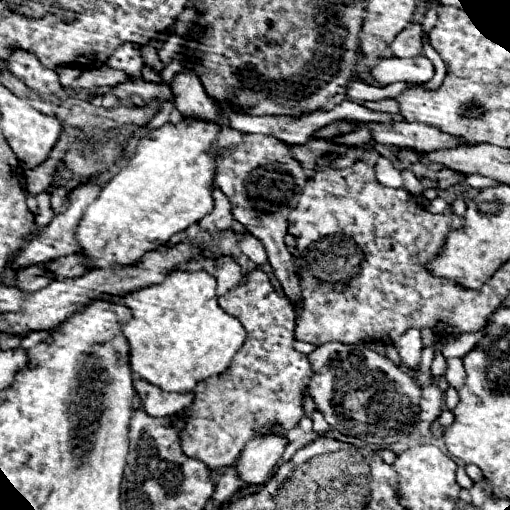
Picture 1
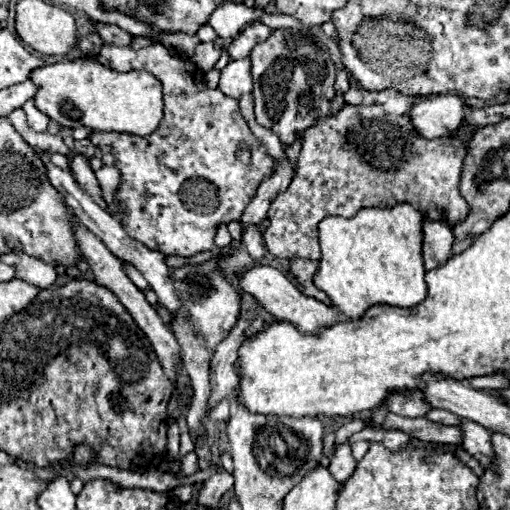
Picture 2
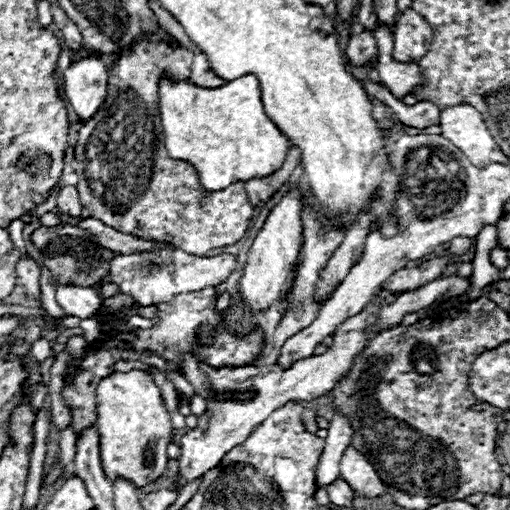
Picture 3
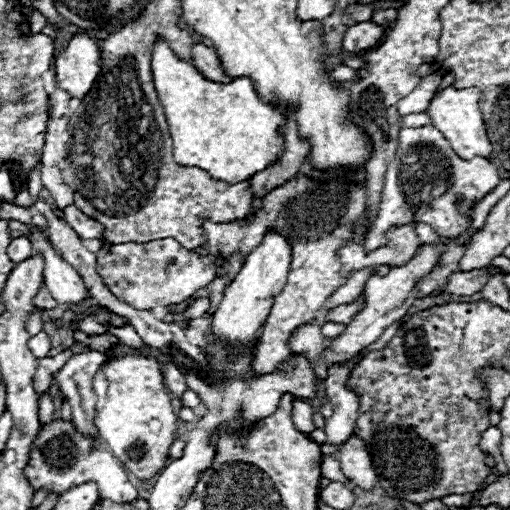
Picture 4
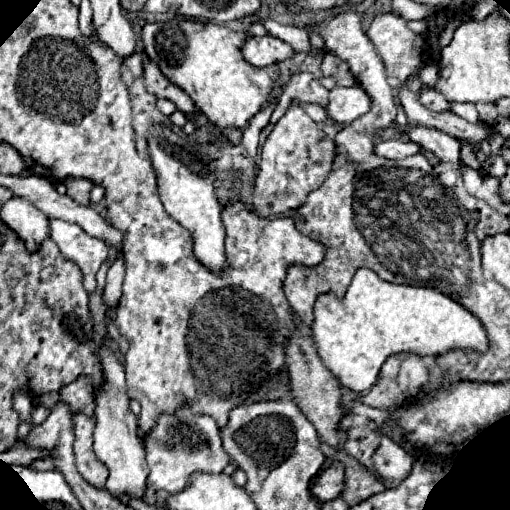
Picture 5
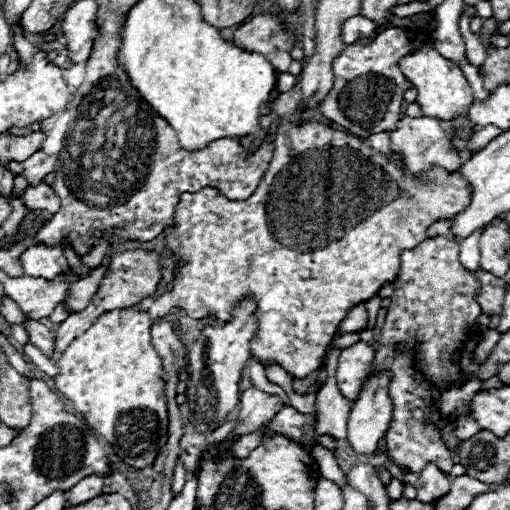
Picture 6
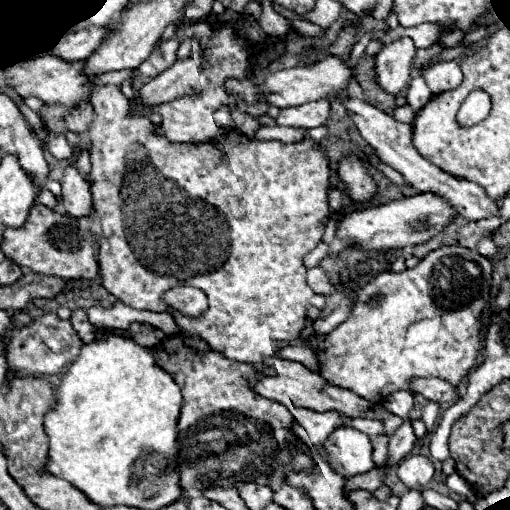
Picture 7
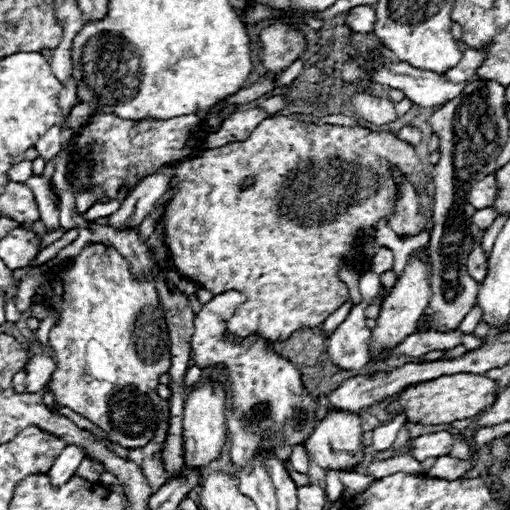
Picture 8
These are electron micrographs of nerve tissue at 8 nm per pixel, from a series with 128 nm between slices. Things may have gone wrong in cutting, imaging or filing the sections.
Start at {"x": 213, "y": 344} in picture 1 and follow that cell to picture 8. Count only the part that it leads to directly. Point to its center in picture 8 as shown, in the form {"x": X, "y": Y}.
{"x": 173, "y": 51}

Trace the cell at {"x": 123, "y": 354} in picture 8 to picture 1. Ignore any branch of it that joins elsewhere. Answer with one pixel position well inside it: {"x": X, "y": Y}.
{"x": 496, "y": 222}

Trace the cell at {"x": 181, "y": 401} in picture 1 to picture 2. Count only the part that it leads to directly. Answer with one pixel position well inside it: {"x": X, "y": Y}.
{"x": 437, "y": 241}

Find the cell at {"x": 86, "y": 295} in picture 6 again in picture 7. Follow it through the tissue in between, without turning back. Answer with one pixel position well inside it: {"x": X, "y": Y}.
{"x": 301, "y": 353}

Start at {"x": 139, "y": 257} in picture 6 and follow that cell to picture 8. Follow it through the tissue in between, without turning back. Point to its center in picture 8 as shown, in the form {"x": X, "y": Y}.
{"x": 33, "y": 377}

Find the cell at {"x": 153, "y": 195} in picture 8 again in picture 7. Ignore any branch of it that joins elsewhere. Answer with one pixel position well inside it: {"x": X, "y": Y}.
{"x": 302, "y": 386}

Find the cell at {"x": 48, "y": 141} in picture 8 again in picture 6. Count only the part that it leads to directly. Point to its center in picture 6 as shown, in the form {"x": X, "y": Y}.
{"x": 39, "y": 165}

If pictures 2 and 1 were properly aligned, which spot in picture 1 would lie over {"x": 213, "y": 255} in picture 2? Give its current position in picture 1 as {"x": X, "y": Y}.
{"x": 286, "y": 223}

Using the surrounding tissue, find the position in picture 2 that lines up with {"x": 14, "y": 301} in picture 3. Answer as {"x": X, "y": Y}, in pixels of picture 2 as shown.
{"x": 260, "y": 11}

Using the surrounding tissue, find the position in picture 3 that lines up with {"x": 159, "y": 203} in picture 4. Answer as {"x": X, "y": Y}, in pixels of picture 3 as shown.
{"x": 158, "y": 199}

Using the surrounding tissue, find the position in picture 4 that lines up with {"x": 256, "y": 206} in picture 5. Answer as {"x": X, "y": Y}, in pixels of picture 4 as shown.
{"x": 199, "y": 272}

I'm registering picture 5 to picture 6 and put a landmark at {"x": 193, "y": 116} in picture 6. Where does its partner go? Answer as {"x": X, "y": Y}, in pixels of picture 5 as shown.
{"x": 384, "y": 305}

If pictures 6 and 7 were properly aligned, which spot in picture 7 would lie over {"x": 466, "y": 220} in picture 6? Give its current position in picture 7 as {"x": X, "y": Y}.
{"x": 134, "y": 90}

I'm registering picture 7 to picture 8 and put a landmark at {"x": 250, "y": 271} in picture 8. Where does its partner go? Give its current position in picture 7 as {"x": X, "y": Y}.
{"x": 266, "y": 240}

